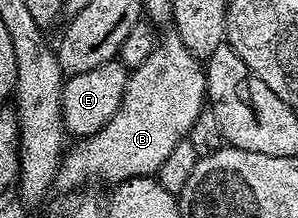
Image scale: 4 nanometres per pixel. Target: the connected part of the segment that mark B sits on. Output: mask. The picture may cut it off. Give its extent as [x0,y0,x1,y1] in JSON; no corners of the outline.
[54,27,208,191]

